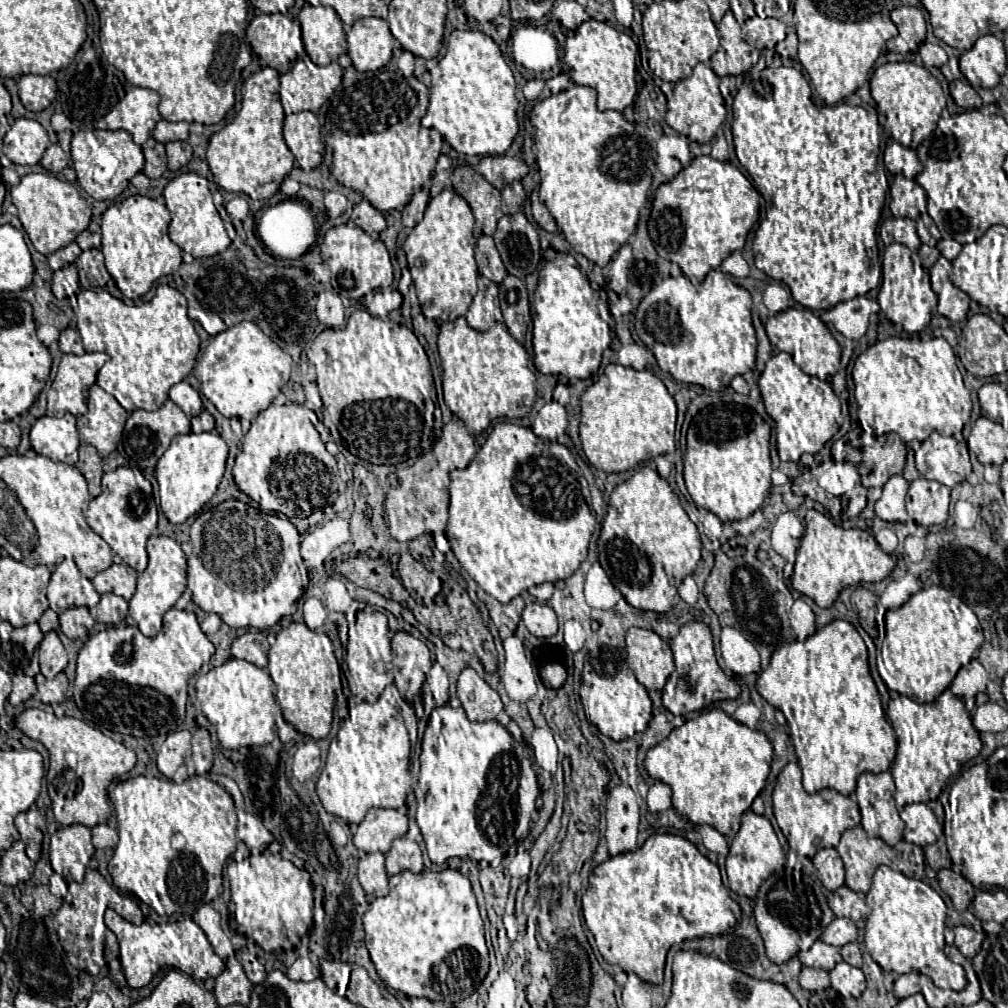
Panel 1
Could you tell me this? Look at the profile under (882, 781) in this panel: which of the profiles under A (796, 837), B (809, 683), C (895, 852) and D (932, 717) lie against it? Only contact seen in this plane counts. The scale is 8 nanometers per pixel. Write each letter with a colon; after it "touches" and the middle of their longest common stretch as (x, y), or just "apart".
A: touches (859, 808)
B: touches (867, 771)
C: touches (879, 838)
D: touches (892, 791)

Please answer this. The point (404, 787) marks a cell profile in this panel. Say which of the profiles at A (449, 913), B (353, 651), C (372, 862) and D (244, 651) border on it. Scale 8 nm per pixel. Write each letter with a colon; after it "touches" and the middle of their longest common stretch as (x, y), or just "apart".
A: apart
B: touches (379, 695)
C: apart
D: apart

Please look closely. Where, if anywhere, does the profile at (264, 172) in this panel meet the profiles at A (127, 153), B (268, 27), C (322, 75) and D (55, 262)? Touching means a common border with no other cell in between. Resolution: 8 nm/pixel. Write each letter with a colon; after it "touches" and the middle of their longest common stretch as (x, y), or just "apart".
A: apart
B: touches (273, 68)
C: touches (279, 97)
D: apart

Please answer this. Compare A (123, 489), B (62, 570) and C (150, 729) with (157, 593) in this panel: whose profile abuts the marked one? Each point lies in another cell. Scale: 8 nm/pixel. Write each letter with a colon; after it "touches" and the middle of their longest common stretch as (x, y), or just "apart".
A: touches (146, 553)
B: apart
C: touches (160, 628)

